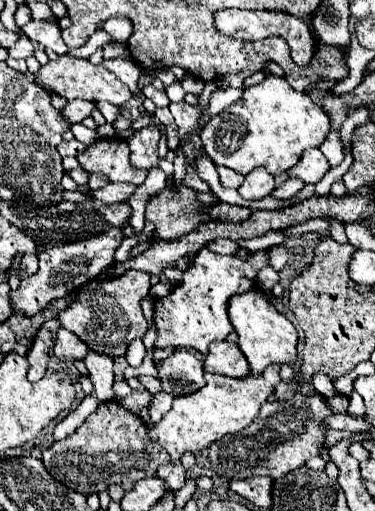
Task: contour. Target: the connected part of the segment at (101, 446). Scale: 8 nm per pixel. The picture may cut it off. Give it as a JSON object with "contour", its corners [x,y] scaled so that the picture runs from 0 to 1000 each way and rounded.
{"contour":[[[283,785],[267,789],[192,851],[128,875],[112,886],[112,906],[149,941],[192,961],[240,969],[267,965],[304,945],[331,961],[347,961],[368,937],[416,933],[416,918],[453,906],[453,894],[416,863],[400,859],[395,836],[368,812],[331,800],[315,785]]]}

